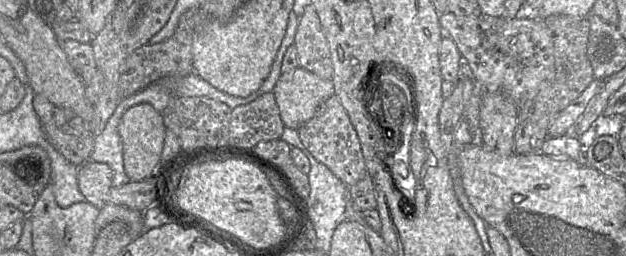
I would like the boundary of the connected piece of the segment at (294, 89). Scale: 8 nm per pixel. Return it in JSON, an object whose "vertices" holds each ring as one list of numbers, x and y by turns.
{"vertices":[[300,66,281,73,272,92,284,126,296,130,314,116,324,101,335,94,332,80,321,79]]}

